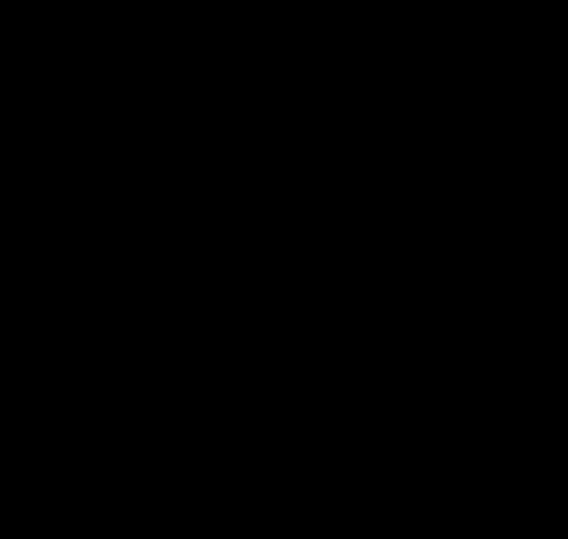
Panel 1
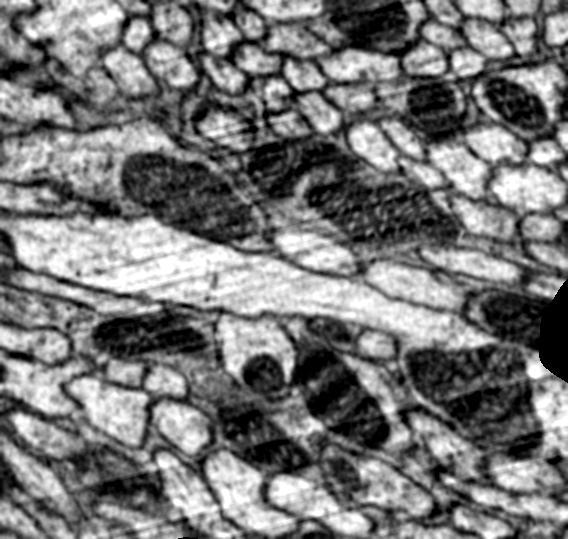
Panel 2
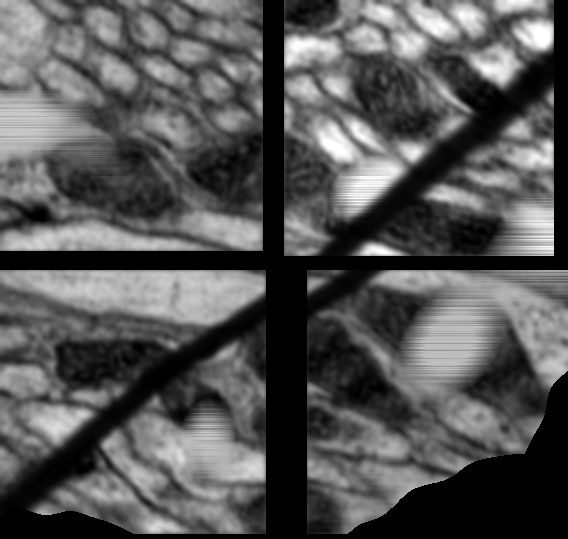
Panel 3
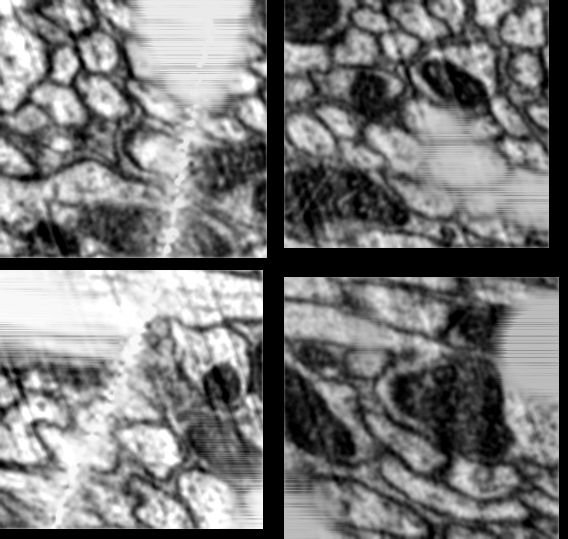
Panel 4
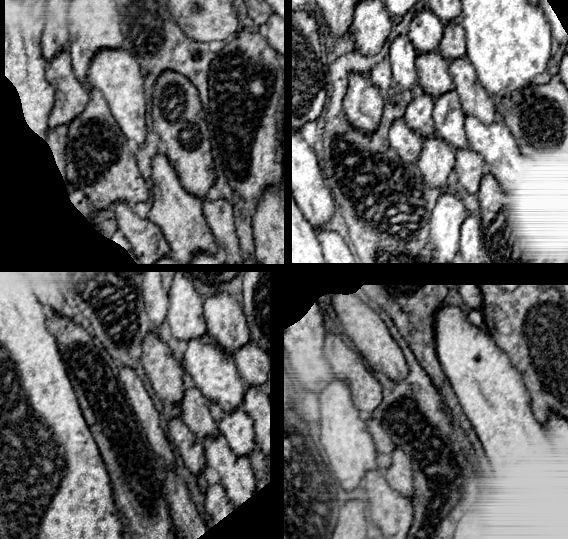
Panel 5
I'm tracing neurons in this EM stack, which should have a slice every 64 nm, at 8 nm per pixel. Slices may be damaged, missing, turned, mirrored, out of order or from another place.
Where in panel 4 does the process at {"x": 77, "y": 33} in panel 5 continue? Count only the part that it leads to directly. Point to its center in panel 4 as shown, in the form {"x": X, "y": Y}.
{"x": 217, "y": 508}

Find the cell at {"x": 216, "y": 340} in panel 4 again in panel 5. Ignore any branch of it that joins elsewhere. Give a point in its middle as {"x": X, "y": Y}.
{"x": 200, "y": 1}

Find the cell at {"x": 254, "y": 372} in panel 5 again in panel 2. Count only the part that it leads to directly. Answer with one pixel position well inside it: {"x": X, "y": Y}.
{"x": 544, "y": 153}

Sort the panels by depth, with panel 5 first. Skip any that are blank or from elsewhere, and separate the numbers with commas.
5, 3, 2, 4

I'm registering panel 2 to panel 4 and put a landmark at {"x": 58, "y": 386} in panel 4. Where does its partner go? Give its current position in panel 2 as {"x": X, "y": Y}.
{"x": 103, "y": 345}

